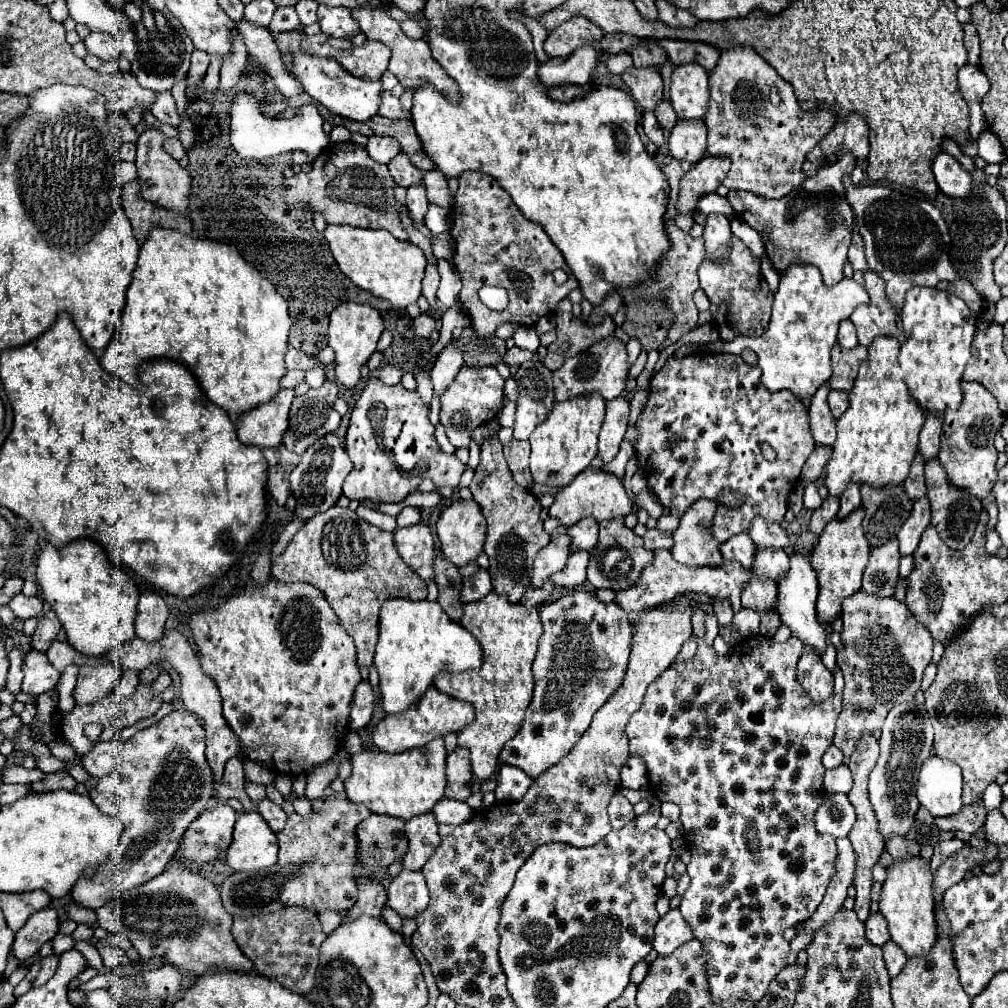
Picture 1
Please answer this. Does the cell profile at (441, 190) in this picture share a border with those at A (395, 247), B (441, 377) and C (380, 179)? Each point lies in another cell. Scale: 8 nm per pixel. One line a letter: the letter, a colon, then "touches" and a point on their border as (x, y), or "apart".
A: apart
B: apart
C: apart

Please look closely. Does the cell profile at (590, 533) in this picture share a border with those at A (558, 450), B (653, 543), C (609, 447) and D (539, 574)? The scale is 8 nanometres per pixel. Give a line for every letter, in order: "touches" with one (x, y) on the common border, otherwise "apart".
A: apart
B: apart
C: apart
D: touches (569, 542)

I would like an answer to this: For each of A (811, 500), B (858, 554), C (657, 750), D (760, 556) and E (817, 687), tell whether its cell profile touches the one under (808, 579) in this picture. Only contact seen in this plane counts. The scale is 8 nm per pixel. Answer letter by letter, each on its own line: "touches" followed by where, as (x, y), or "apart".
A: apart
B: touches (817, 589)
C: touches (799, 639)
D: touches (786, 570)
E: touches (813, 648)

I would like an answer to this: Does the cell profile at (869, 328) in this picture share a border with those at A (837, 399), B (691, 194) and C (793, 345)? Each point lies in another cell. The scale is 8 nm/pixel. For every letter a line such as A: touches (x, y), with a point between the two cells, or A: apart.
A: apart
B: apart
C: touches (862, 304)

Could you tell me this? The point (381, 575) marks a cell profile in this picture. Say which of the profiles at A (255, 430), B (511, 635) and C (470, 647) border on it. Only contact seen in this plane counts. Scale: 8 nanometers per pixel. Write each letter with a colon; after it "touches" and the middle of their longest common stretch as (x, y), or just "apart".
A: apart
B: apart
C: touches (378, 619)

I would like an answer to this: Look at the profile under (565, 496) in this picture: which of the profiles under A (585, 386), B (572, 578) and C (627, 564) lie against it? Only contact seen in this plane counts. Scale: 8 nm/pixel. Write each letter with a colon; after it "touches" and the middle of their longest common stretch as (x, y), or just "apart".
A: apart
B: apart
C: touches (611, 519)

